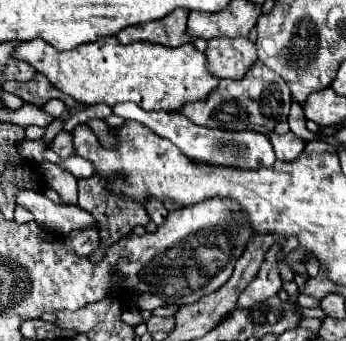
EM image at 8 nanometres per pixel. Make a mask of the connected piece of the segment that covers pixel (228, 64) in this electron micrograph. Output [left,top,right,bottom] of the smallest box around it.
[207,37,257,79]

